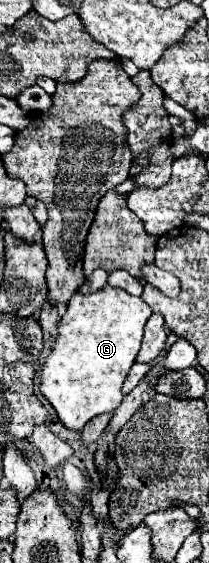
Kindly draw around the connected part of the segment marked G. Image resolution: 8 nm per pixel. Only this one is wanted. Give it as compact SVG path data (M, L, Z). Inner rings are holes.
M106 285L92 295L74 293L58 325L56 347L40 371L40 391L54 405L60 423L80 431L86 421L114 411L122 401L122 383L140 349L142 331L152 309L142 297Z

